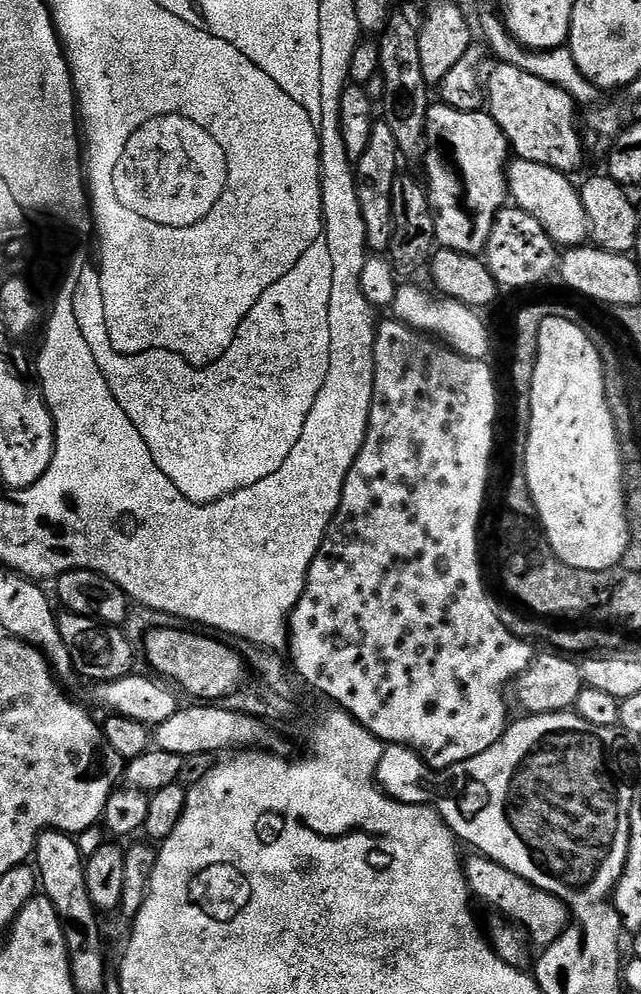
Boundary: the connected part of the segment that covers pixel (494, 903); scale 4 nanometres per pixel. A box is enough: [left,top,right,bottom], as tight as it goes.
[463,854,570,949]

